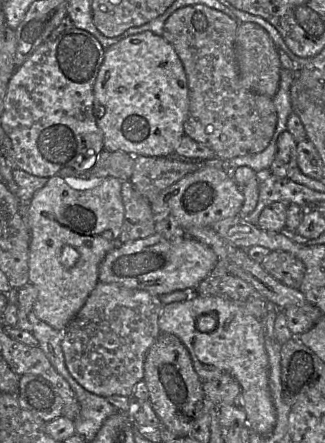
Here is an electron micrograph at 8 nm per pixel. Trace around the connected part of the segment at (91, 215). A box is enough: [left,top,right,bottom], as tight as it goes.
[27,175,124,330]

